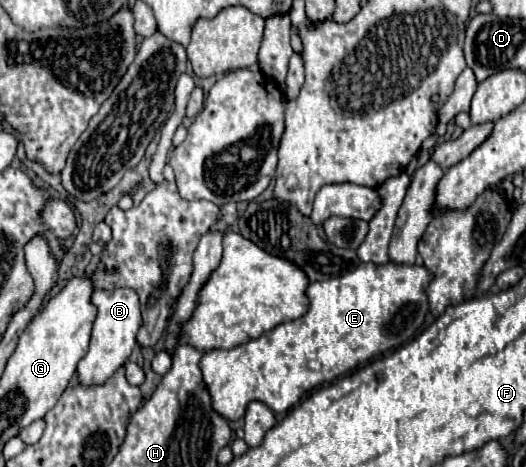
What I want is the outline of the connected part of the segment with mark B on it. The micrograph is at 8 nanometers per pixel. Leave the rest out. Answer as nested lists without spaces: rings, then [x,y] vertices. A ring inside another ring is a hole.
[[[116,288],[116,290],[96,290],[92,294],[92,302],[98,306],[98,316],[92,326],[92,340],[88,354],[78,364],[80,384],[96,384],[106,382],[130,356],[136,346],[136,334],[142,326],[140,314],[140,298],[132,288]]]

